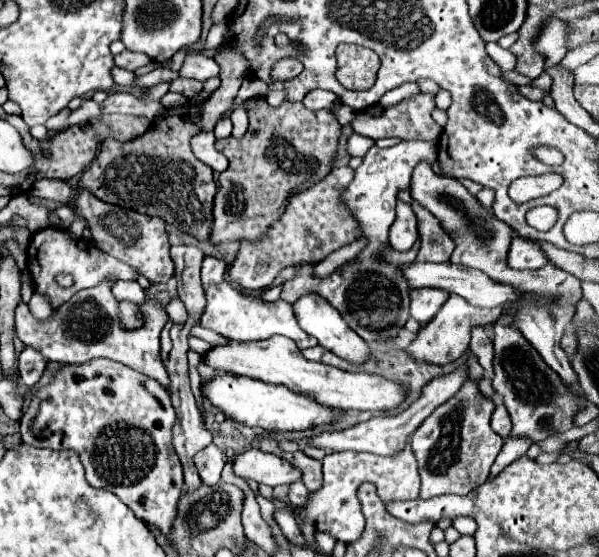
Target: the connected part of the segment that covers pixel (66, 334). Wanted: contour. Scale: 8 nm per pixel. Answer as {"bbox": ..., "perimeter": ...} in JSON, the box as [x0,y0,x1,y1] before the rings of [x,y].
{"bbox":[16,280,170,394],"perimeter":[[[104,280],[94,288],[80,290],[70,298],[68,304],[60,306],[48,320],[36,320],[24,302],[16,308],[16,336],[24,342],[24,346],[36,348],[50,362],[60,364],[82,364],[92,358],[108,358],[120,362],[144,376],[152,376],[162,384],[162,388],[170,394],[170,378],[166,366],[160,358],[160,332],[168,322],[168,314],[162,310],[162,304],[148,298],[144,304],[146,324],[142,330],[126,332],[120,326],[116,316],[118,300],[112,296],[112,280]]]}

